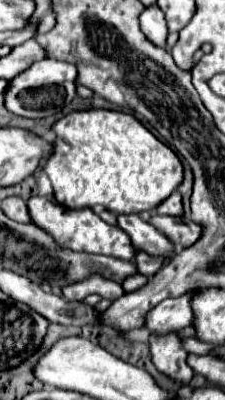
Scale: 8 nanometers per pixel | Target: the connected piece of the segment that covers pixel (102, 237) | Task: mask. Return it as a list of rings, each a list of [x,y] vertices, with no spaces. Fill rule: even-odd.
[[[32,196],[28,200],[28,210],[36,226],[44,228],[48,234],[54,236],[54,240],[68,250],[76,252],[92,252],[92,254],[104,254],[114,256],[120,260],[132,260],[136,254],[136,248],[130,242],[130,236],[120,230],[118,226],[106,224],[98,214],[94,214],[90,208],[64,208],[58,204],[52,196]]]

